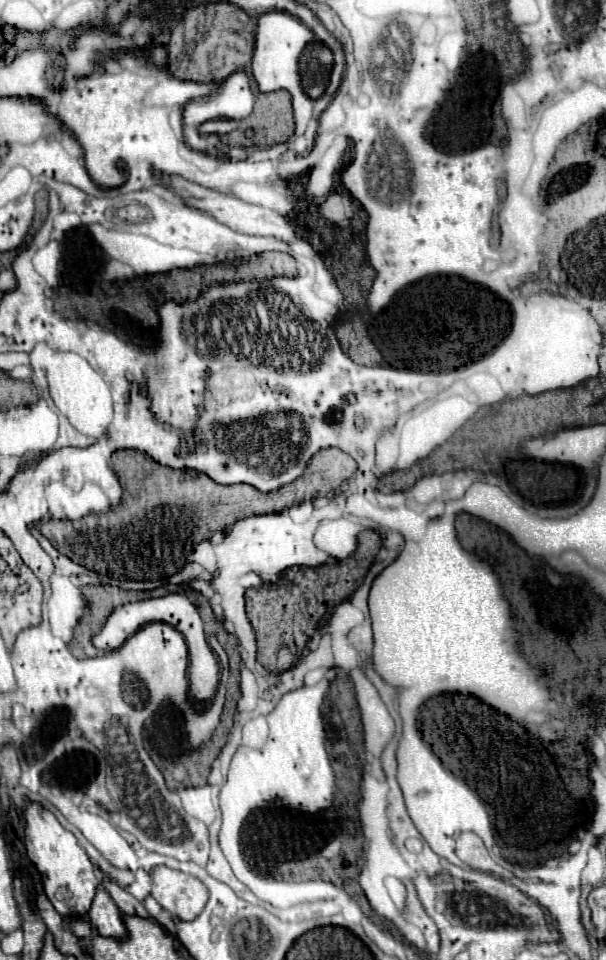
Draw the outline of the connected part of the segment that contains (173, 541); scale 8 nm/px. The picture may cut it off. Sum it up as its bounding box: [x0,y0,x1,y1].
[36,449,356,581]

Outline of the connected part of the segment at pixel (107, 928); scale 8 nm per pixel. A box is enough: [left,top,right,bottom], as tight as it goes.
[88,889,128,941]

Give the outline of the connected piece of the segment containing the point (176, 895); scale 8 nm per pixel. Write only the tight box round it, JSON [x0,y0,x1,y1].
[150,867,208,921]

